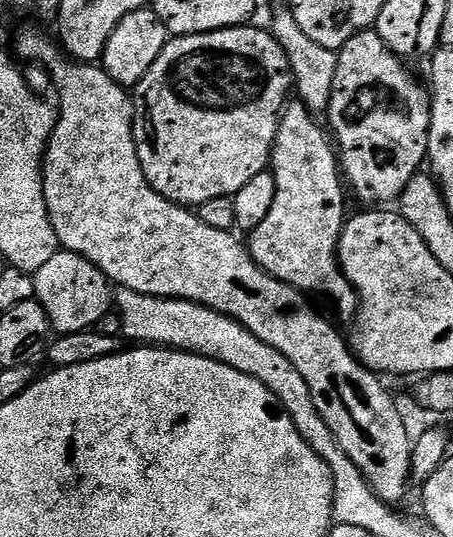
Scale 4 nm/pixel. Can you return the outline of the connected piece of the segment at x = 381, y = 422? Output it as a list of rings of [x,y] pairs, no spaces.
[[[26,29],[19,37],[17,34],[16,43],[17,39],[19,55],[26,61],[39,61],[58,84],[60,112],[42,159],[42,182],[48,215],[59,246],[88,258],[115,286],[153,297],[178,297],[181,301],[207,305],[236,319],[252,331],[256,339],[264,339],[268,347],[276,347],[276,351],[300,371],[304,383],[308,383],[308,391],[312,391],[320,419],[328,423],[332,435],[348,459],[356,463],[374,494],[387,505],[397,506],[397,501],[406,497],[406,484],[412,481],[414,450],[406,421],[389,391],[382,386],[383,378],[355,357],[347,338],[341,337],[337,327],[306,302],[309,301],[307,294],[264,272],[252,259],[249,248],[234,238],[233,232],[207,227],[200,223],[197,212],[164,199],[147,183],[134,142],[134,102],[131,94],[116,84],[105,69],[94,63],[79,63],[64,55],[55,38],[53,41],[45,37],[38,29]]]

